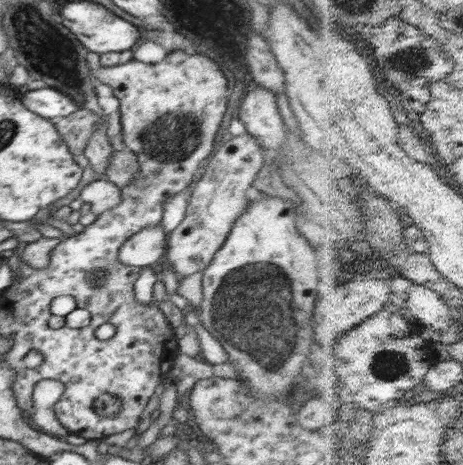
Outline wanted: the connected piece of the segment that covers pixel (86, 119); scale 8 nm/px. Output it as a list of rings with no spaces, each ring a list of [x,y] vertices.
[[[78,109],[74,113],[54,121],[62,141],[68,146],[72,155],[85,152],[89,139],[93,136],[98,117],[87,109]]]

